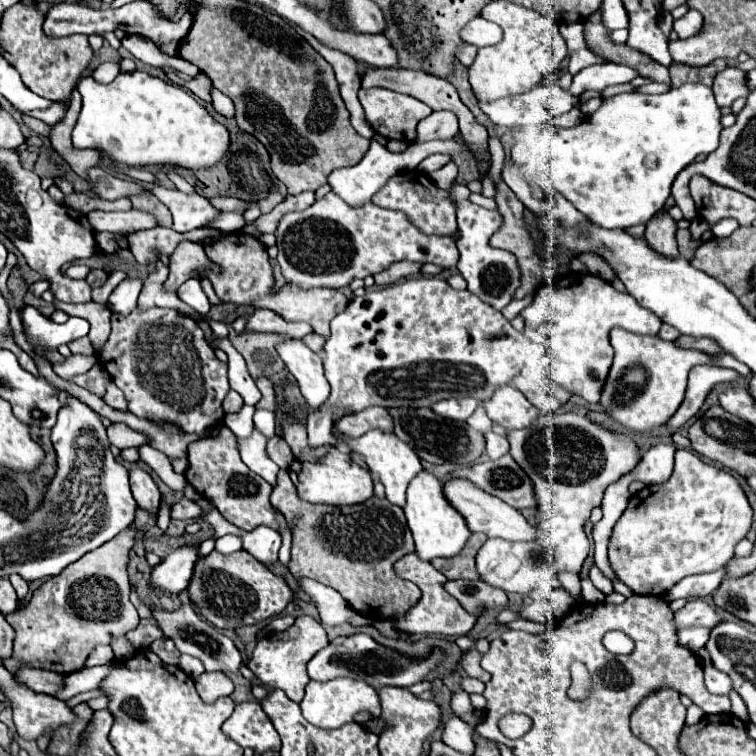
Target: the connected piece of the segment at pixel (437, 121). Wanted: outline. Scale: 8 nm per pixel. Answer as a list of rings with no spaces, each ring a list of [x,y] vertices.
[[[433,111],[429,117],[419,121],[415,143],[425,143],[431,139],[453,139],[457,131],[459,131],[459,125],[453,113]]]

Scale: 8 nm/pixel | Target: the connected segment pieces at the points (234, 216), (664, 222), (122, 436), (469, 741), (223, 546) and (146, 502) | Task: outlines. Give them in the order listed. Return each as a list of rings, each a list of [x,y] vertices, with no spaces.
[[[221,213],[221,217],[213,223],[209,223],[209,227],[215,227],[215,229],[221,229],[221,231],[239,231],[241,227],[245,225],[243,221],[243,215],[241,213]]]
[[[665,211],[665,213],[659,213],[655,219],[651,219],[647,223],[645,241],[649,243],[649,247],[653,247],[653,251],[673,257],[673,255],[679,255],[675,231],[677,231],[677,225],[669,217],[669,213]]]
[[[111,423],[107,429],[109,435],[109,443],[119,447],[119,449],[127,449],[127,447],[141,447],[147,443],[147,437],[137,433],[135,429],[131,429],[125,423]]]
[[[453,717],[449,719],[445,725],[443,725],[443,741],[453,747],[455,751],[459,753],[465,753],[465,755],[473,755],[475,751],[475,741],[473,741],[473,731],[475,727],[465,723],[463,719],[459,717]]]
[[[225,535],[216,541],[215,549],[223,554],[231,554],[242,549],[242,541],[238,536]]]
[[[131,467],[129,469],[129,479],[131,479],[131,487],[133,487],[133,497],[137,501],[137,505],[147,511],[149,515],[157,515],[159,511],[159,501],[161,501],[161,493],[157,489],[157,485],[153,483],[151,475],[143,469]]]

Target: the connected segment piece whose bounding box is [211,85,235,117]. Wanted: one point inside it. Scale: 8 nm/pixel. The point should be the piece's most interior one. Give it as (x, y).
(221, 102)

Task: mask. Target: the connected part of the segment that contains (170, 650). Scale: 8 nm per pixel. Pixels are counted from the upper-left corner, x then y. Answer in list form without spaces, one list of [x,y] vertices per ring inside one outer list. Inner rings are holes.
[[[165,637],[155,639],[155,641],[151,643],[151,647],[153,647],[153,651],[157,653],[157,657],[163,659],[165,663],[169,663],[169,665],[177,665],[177,663],[179,663],[181,653],[177,651],[173,639],[165,639]]]

